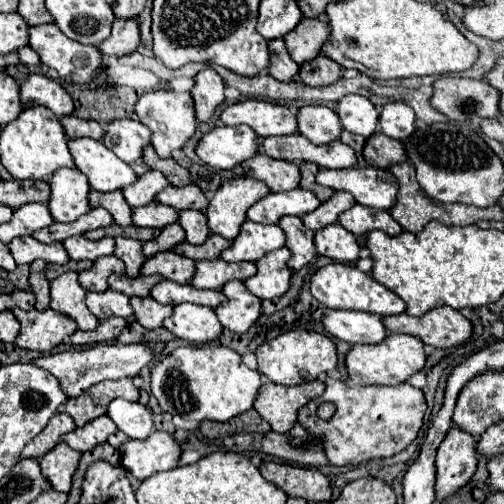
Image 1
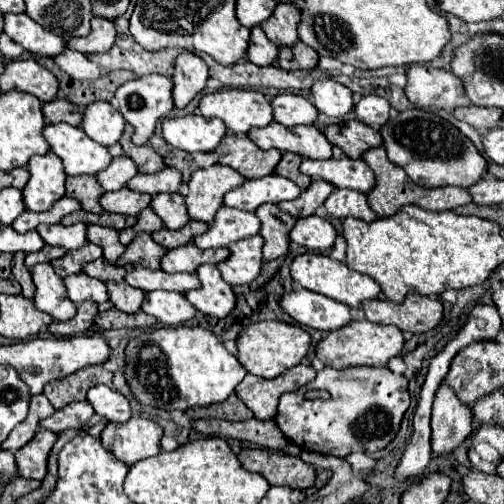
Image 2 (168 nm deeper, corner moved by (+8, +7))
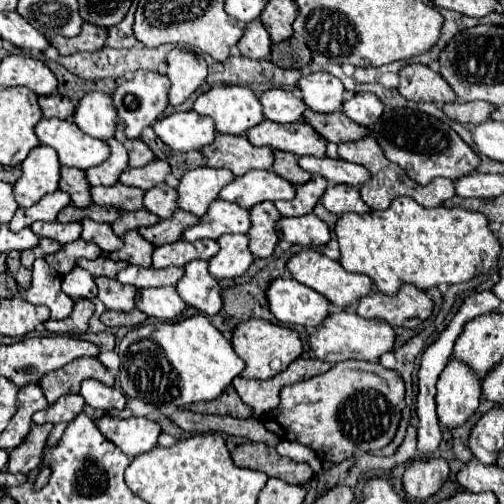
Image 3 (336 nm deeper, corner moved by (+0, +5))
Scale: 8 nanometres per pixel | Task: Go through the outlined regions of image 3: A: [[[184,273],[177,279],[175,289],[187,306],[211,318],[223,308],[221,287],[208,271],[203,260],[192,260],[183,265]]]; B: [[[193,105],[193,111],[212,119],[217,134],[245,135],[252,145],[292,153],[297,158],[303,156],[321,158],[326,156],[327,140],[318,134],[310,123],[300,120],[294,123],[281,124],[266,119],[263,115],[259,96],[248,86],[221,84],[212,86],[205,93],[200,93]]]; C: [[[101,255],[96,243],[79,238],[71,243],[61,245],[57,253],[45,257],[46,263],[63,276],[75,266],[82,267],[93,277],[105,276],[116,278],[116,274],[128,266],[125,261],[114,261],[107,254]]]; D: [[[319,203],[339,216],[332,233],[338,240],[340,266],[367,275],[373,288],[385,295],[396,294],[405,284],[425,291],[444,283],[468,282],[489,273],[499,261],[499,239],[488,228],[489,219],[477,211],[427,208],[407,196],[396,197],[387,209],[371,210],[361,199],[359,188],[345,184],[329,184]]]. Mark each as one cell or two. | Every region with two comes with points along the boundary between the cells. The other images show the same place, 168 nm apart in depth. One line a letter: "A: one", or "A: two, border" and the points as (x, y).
A: one
B: two, border (264, 117), (260, 122), (251, 126), (245, 134)
C: two, border (100, 256), (93, 259), (81, 257), (76, 261), (77, 265)
D: two, border (370, 210), (362, 213), (352, 211), (341, 212), (338, 215)

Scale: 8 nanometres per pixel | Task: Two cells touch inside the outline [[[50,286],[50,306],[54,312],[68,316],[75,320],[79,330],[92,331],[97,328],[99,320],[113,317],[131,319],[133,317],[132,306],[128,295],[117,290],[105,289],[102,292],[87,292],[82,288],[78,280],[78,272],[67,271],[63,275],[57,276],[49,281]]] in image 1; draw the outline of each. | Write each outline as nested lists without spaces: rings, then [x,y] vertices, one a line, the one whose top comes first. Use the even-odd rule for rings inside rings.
[[[67,271],[49,281],[50,306],[54,312],[75,320],[79,330],[92,331],[99,324],[98,318],[86,307],[87,290],[78,280],[78,272]]]
[[[110,287],[102,292],[87,292],[85,301],[88,310],[98,320],[113,317],[131,319],[133,317],[133,310],[128,295],[110,289]]]

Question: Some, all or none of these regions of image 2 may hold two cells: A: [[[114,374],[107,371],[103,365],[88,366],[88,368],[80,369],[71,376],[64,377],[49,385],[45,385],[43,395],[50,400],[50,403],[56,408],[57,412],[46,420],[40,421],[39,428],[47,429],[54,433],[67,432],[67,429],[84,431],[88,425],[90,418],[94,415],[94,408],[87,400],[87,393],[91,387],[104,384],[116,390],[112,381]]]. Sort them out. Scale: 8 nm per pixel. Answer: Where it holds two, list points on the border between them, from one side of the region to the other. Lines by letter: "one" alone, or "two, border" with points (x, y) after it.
A: two, border (86, 400), (76, 400), (57, 410)

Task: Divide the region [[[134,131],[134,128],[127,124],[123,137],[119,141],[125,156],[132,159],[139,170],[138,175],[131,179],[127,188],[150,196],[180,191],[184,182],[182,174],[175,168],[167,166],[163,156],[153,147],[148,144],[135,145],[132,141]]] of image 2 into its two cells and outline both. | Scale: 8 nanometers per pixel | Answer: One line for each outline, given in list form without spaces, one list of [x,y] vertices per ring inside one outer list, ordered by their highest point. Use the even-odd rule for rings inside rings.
[[[127,124],[127,127],[124,128],[123,137],[120,138],[119,142],[124,149],[125,156],[132,159],[138,166],[139,173],[155,174],[166,168],[165,159],[153,147],[150,147],[148,144],[142,146],[135,145],[132,141],[134,131],[134,128]]]
[[[166,166],[162,171],[155,174],[138,172],[138,175],[128,183],[127,188],[138,193],[155,196],[159,193],[176,193],[180,191],[183,182],[182,174],[175,168]]]

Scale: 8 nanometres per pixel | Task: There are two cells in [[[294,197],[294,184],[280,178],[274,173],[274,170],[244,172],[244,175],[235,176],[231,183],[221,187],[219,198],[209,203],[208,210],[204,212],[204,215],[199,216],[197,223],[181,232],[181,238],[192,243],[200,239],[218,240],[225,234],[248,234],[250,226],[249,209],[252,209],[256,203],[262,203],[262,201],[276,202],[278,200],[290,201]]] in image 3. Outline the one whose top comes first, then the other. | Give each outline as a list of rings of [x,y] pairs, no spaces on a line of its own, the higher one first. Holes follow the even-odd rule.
[[[251,170],[235,176],[231,183],[221,187],[219,198],[252,209],[262,201],[286,200],[295,197],[294,184],[280,178],[274,170]]]
[[[216,198],[197,223],[181,232],[181,238],[190,243],[200,239],[218,240],[225,234],[248,234],[249,226],[249,210]]]

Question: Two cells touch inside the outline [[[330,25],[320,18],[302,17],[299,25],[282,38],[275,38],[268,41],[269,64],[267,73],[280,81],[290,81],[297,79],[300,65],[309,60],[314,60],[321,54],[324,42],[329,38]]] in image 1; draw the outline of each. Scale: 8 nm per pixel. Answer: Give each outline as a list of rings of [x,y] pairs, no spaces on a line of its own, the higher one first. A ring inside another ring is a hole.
[[[302,17],[299,25],[282,37],[292,60],[298,65],[314,60],[321,54],[324,42],[329,38],[330,25],[320,18]]]
[[[275,38],[268,41],[269,64],[267,73],[280,81],[297,79],[300,65],[296,64],[282,38]]]

